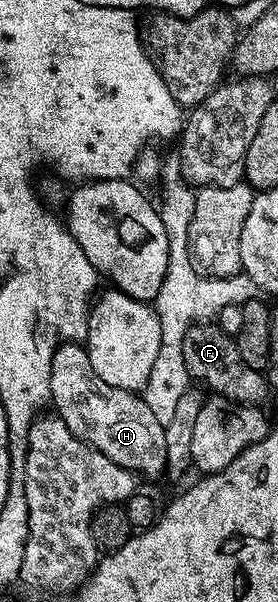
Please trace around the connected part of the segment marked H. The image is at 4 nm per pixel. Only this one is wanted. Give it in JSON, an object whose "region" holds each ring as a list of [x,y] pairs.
{"region":[[[81,343],[61,344],[56,350],[52,358],[50,399],[53,411],[66,423],[68,430],[72,430],[76,438],[100,450],[102,458],[112,458],[116,466],[139,477],[161,477],[165,473],[164,425],[156,422],[156,414],[148,410],[139,393],[100,382]]]}

